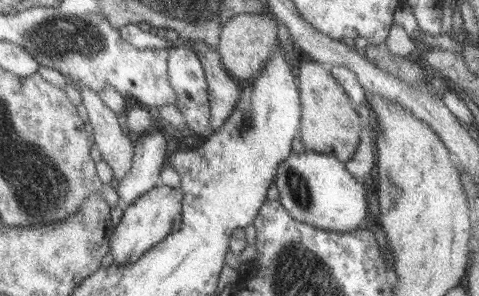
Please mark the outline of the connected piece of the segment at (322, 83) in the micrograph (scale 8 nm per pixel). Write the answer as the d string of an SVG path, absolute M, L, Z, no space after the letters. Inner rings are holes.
M307 60L297 63L296 67L301 102L299 137L306 150L330 155L347 163L357 151L362 132L352 100L323 64Z

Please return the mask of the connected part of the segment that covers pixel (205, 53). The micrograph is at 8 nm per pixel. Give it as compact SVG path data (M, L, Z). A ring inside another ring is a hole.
M200 41L192 42L190 45L199 56L200 63L204 67L204 73L206 73L210 122L214 132L231 115L241 97L244 86L238 80L232 80L228 76L228 72L222 68L223 62L220 62L217 49Z

